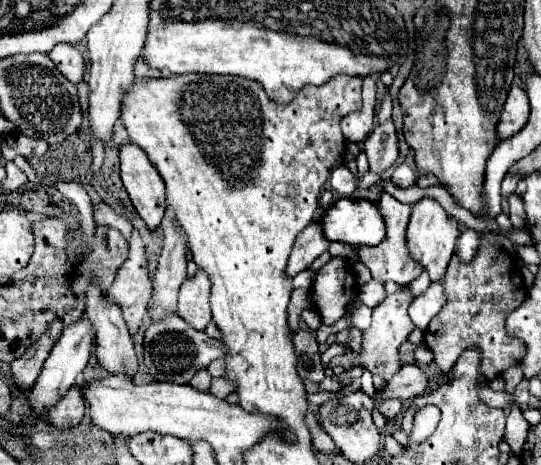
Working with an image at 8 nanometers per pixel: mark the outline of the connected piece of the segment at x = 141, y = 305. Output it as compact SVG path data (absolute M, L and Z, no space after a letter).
M133 229L129 239L129 255L125 263L119 267L113 285L107 289L113 301L123 307L123 317L127 321L131 335L137 333L139 325L147 315L151 291L153 283L149 277L149 261L145 245L139 237L139 231Z

